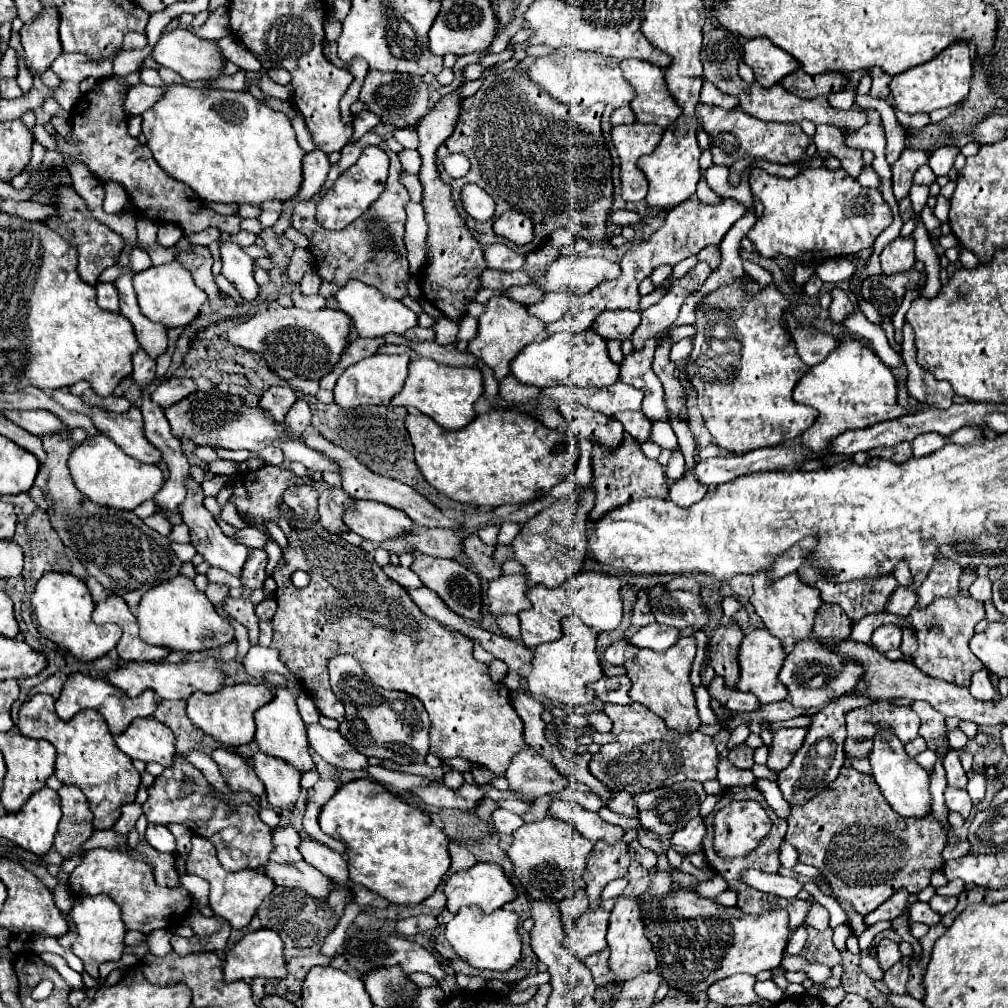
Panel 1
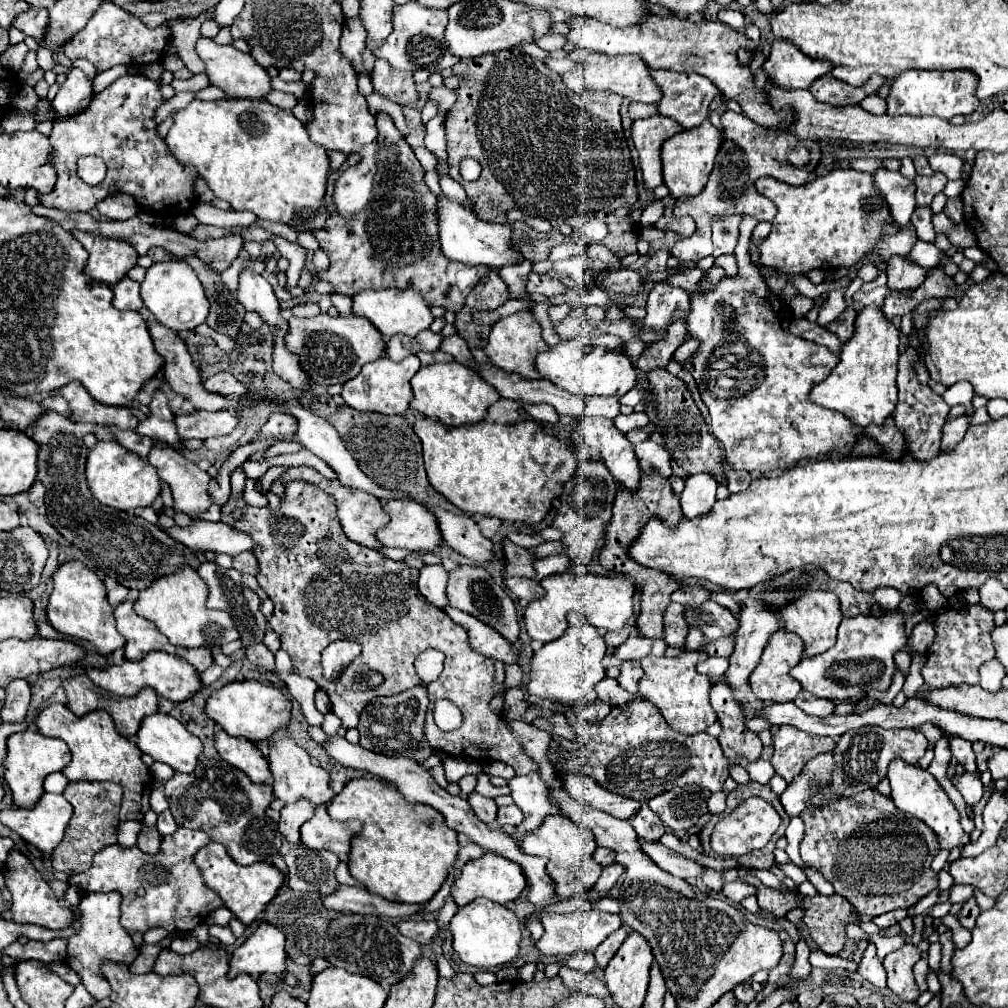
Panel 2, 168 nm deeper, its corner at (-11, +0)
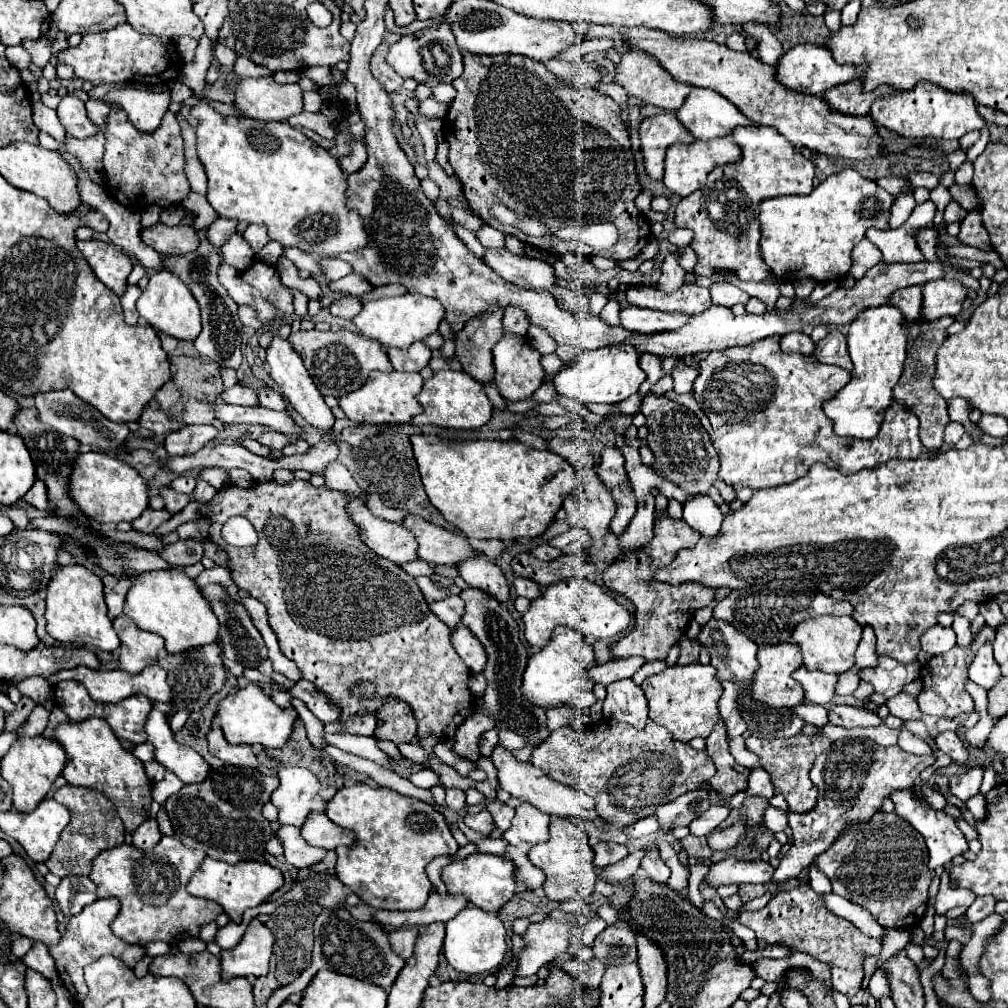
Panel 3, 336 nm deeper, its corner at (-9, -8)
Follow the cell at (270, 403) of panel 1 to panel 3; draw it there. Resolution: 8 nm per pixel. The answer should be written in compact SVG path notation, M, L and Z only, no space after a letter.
M263 432L259 438L257 438L261 444L273 448L273 450L281 450L287 442L289 442L289 436L287 434L281 434L281 432Z

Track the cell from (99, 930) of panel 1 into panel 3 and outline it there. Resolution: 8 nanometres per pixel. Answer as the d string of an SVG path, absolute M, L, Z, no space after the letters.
M101 898L101 900L95 900L93 904L85 906L79 914L75 914L75 916L69 918L67 930L65 930L63 938L59 940L57 946L51 946L49 948L49 954L55 960L55 968L57 968L57 974L59 974L61 982L73 992L73 996L75 996L77 1002L81 1002L81 998L85 998L85 994L87 994L87 984L83 980L83 968L87 964L91 964L93 960L101 958L105 954L111 954L111 956L121 958L129 968L133 968L145 956L145 946L121 942L121 938L117 938L111 932L109 926L111 926L117 910L119 910L117 898Z

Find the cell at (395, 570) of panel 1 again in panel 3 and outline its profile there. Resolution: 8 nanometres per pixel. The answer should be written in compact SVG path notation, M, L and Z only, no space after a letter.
M449 596L445 600L437 600L437 602L429 602L431 610L451 628L455 630L455 626L461 622L463 616L463 600L459 596Z

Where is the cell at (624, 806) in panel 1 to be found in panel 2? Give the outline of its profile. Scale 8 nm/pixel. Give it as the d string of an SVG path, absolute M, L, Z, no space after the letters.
M641 802L641 810L637 810L639 816L629 818L631 826L635 828L639 838L647 838L649 842L655 842L657 838L661 838L665 834L665 826L659 820L659 816L647 806L647 802Z

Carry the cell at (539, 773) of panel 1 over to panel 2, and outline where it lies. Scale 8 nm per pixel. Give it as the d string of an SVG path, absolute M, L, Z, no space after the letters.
M531 772L527 776L515 776L513 780L509 780L509 788L515 804L525 814L525 820L521 822L515 834L517 840L521 840L531 830L535 830L545 820L545 816L561 812L559 806L551 802L549 786L547 782L541 780L539 772Z

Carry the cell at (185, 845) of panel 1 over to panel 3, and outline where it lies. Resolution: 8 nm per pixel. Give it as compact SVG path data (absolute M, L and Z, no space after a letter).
M163 836L153 850L137 850L131 844L121 844L101 852L93 860L89 878L97 886L97 898L115 896L121 902L121 910L111 922L113 934L129 944L141 946L155 940L175 944L181 934L183 940L199 936L201 926L215 922L223 912L217 902L195 898L185 890L191 874L201 866L203 858L205 852L183 846L177 836Z

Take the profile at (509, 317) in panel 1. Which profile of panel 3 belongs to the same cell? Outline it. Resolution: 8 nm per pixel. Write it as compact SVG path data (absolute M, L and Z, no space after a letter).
M505 334L495 346L493 346L493 366L495 366L495 384L499 388L499 394L505 400L517 402L527 400L533 396L533 392L543 384L543 368L541 368L541 354L527 342L527 338Z

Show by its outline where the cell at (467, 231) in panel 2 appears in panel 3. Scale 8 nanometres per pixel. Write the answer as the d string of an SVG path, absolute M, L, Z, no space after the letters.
M505 248L501 252L485 252L485 264L489 264L507 282L525 290L549 292L557 286L557 276L551 264L527 256L513 256Z

